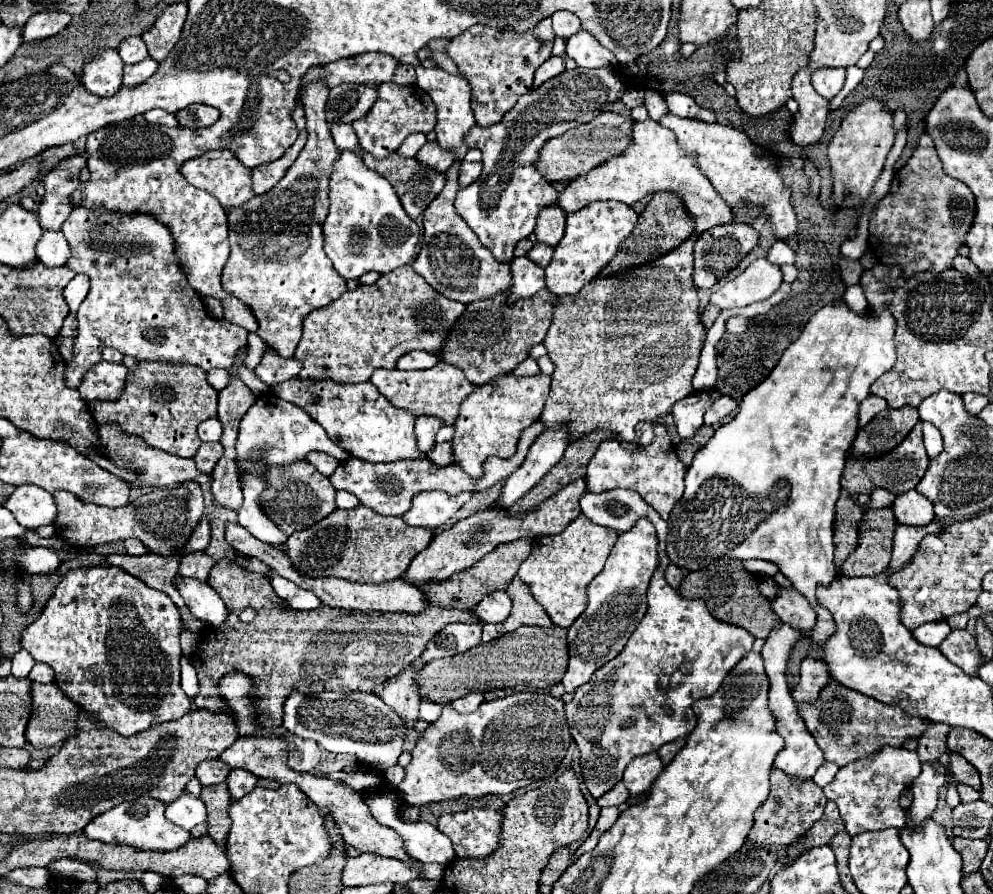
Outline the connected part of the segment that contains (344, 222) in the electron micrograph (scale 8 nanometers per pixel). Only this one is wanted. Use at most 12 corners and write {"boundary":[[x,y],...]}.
{"boundary":[[342,151],[324,251],[344,279],[412,261],[394,187]]}

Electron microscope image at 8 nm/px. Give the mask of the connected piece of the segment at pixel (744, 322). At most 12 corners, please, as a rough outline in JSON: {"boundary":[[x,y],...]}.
{"boundary":[[740,315],[726,321],[728,333],[740,333],[750,323]]}

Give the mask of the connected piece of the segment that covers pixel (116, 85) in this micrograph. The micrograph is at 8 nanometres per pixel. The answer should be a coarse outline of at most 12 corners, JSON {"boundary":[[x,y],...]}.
{"boundary":[[106,49],[84,65],[82,83],[98,97],[120,91],[124,61]]}

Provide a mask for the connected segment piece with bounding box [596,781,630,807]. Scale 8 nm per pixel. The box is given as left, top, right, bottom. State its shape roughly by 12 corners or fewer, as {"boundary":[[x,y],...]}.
{"boundary":[[616,783],[596,803],[600,807],[622,805],[628,795],[624,783]]}

